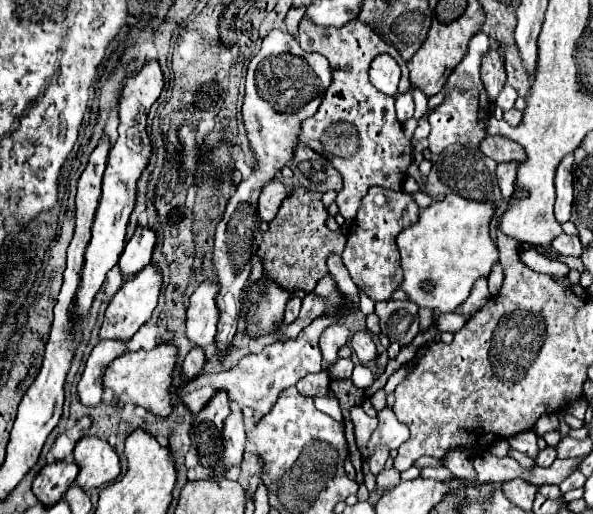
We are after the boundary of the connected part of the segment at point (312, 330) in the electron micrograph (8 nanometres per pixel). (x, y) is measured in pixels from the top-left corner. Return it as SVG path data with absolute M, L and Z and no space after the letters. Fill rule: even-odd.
M327 316L315 318L297 338L291 338L287 342L269 344L263 348L263 352L245 356L233 370L225 370L219 374L201 374L199 378L193 378L187 384L179 386L175 390L175 394L177 394L179 402L189 412L197 414L217 390L225 390L229 394L229 400L239 400L241 406L249 406L255 412L253 418L254 422L257 423L273 408L281 390L297 384L307 374L323 370L321 368L321 350L317 346L317 340L319 340L321 332L333 322L335 322L335 318L327 318Z

